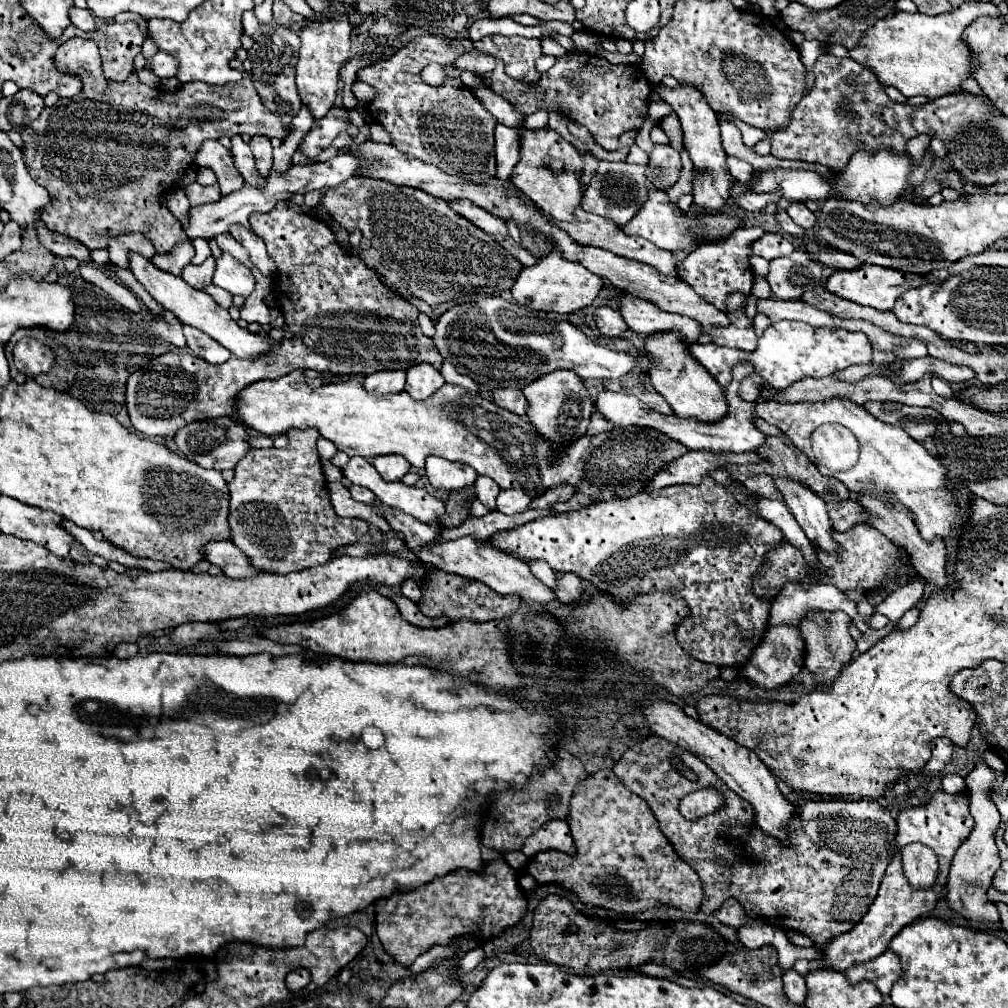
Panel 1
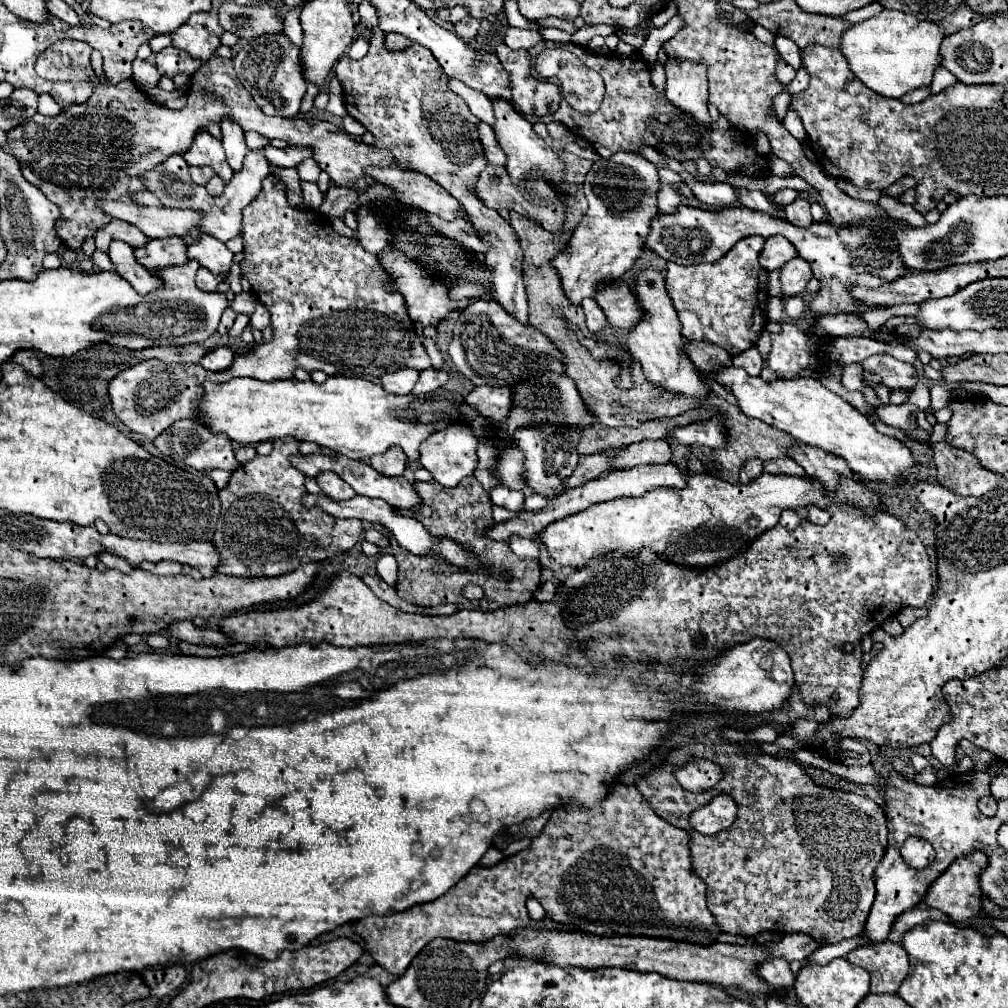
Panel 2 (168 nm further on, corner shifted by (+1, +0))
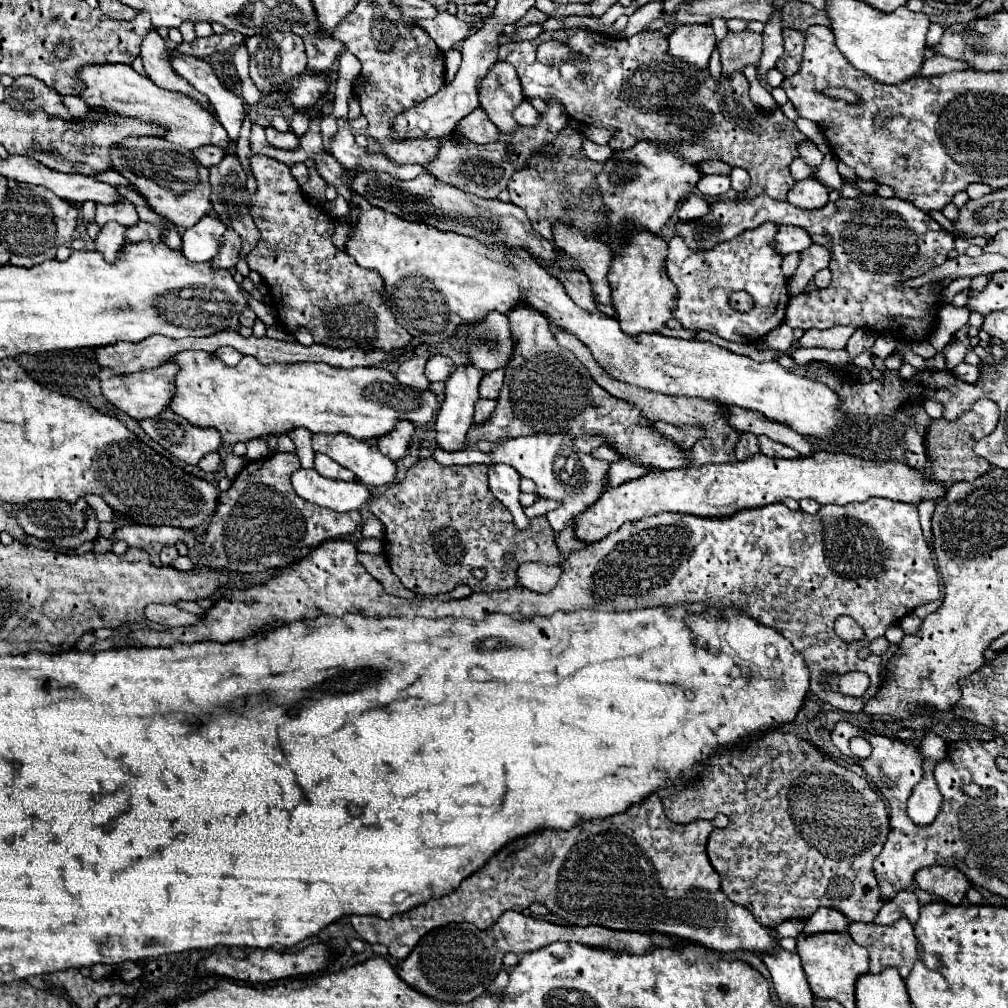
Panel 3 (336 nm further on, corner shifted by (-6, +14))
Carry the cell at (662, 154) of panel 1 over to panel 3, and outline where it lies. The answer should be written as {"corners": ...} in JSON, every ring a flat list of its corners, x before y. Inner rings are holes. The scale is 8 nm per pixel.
{"corners":[[691,195,679,205,677,217,681,217,683,221,693,221,693,219,701,219,707,211,709,211,709,203,699,201,695,195]]}

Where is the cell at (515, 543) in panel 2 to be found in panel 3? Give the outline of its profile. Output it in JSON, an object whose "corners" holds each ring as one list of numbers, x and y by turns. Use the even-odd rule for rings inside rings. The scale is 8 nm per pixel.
{"corners":[[491,465,489,467,489,489,491,493,511,511,515,527,529,529,529,519,523,513,523,507,519,503,519,483,521,475,517,469,511,469,509,465]]}

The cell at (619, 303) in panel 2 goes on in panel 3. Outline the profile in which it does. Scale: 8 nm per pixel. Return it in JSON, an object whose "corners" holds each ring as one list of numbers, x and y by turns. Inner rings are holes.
{"corners":[[557,221,553,225,553,235,555,235,555,247,563,249,567,255,579,261,581,271,593,283,597,301,601,305,613,307,611,283,607,281,607,273,615,255,609,249,609,245,601,243,599,239,585,237,583,233,579,233,579,229,571,229,571,225,563,221]]}

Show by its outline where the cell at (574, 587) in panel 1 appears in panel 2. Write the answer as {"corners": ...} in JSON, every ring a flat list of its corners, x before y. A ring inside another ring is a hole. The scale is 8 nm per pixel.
{"corners":[[554,579,544,581,544,583,534,591,534,599,536,599,536,601,550,601,550,599,554,597,554,593,556,593,556,587,558,587,558,581,554,581]]}

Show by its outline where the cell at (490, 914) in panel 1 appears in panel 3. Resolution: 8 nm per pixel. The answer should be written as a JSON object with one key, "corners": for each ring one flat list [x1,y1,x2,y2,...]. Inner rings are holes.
{"corners":[[651,793,651,797,643,799,639,805,631,805,631,809,627,809,625,813,619,813,619,815,611,815,607,819,591,819,591,821,581,821,579,825,567,829,567,831,561,831,561,829,541,829,541,831,535,831,535,833,529,833,525,837,519,837,511,843,507,843,497,855,493,855,477,873,473,873,471,877,463,879,463,883,449,895,441,897,441,899,433,899,429,903,423,903,419,907,413,907,409,909,407,913,399,913,399,915,393,915,391,919,381,919,377,915,351,915,351,923,353,923,353,929,367,941,367,943,381,943,389,949,389,955,393,959,405,959,413,947,417,945,417,941,429,933,431,929,435,927,443,927,447,923,473,923,475,927,479,929,489,929,505,911,525,911,529,909,529,905,533,901,539,901,539,903,545,903,549,907,551,913,563,917,565,921,569,921,571,925,601,925,601,927,609,927,609,929,617,929,617,931,637,931,637,933,663,933,663,935,671,935,671,937,679,937,679,939,685,939,685,941,693,941,693,943,699,943,707,949,715,949,715,951,721,951,721,953,735,953,735,951,751,951,751,953,757,953,757,955,771,955,775,953,775,949,779,949,779,941,771,935,771,929,769,927,763,927,755,921,755,917,751,917,751,911,731,903,725,893,721,891,721,885,719,885,719,875,717,871,711,867,709,863,709,857,705,853,705,845,707,845,707,837,709,833,713,831,713,823,711,821,691,821,687,825,679,825,679,823,673,823,671,819,667,819,667,815,663,813,663,807,661,807,661,799,657,797,657,793]]}

